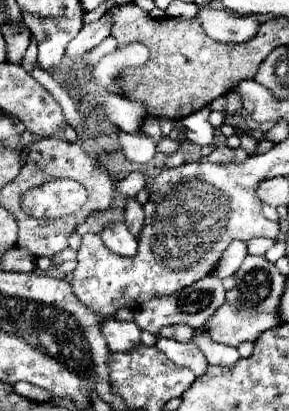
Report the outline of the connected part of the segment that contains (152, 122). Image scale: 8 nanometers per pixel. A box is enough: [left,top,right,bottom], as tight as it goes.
[142,118,164,144]

